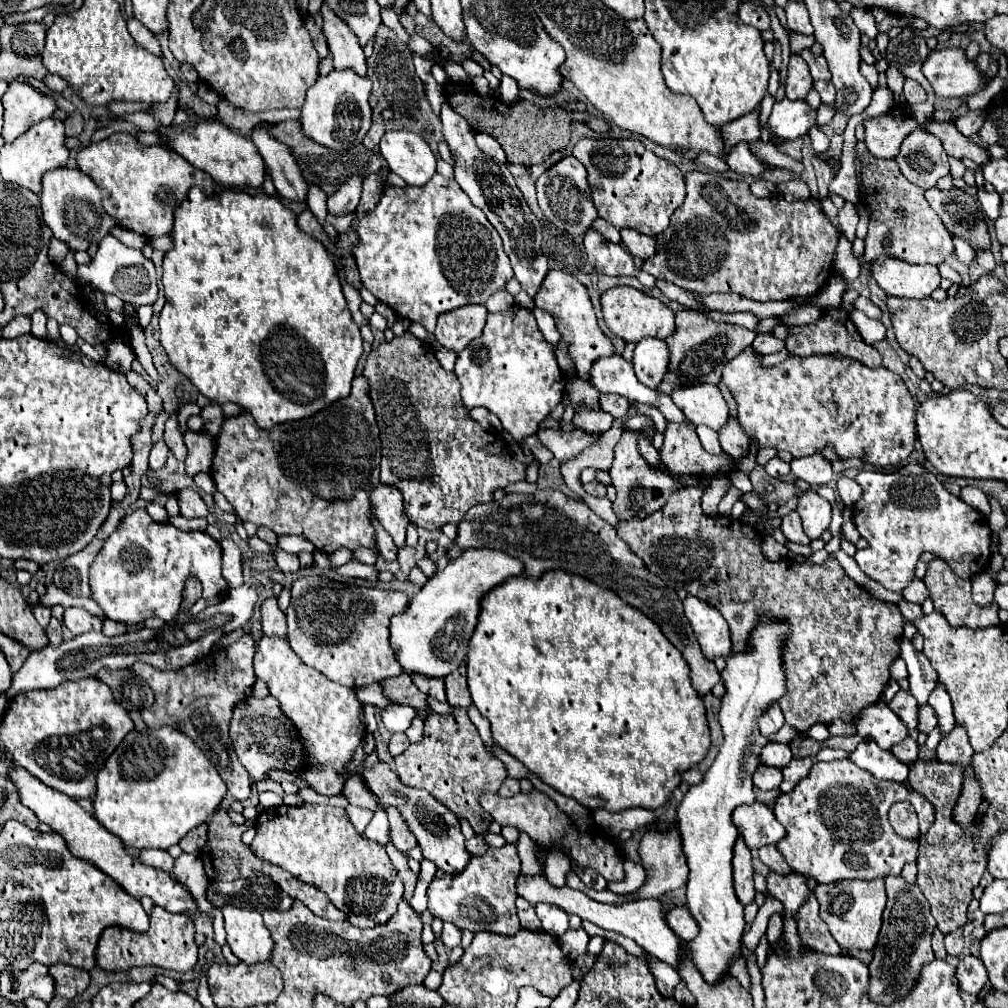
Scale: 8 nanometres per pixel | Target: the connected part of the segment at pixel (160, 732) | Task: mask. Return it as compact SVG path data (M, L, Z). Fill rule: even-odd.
M146 729L144 733L132 731L108 757L106 765L96 775L96 795L94 795L94 817L112 835L118 835L130 851L142 851L144 847L168 849L176 845L190 829L208 821L226 795L226 783L214 769L214 765L204 757L190 737L172 729Z

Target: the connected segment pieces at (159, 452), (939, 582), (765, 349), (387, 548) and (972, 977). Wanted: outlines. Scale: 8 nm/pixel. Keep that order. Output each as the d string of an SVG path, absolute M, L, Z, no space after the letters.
M160 441L160 443L156 443L156 445L152 447L152 451L150 451L150 469L152 469L152 471L158 471L158 469L164 467L166 457L168 457L168 451L170 451L170 449L166 447L164 441Z
M936 559L932 563L928 563L928 573L924 577L924 583L930 591L930 597L934 601L934 607L946 615L948 623L954 625L954 627L994 627L994 625L1000 625L1000 619L998 619L998 605L988 605L988 607L980 607L972 601L972 583L970 579L962 579L958 577L950 565L944 561L944 559Z
M758 333L752 347L756 353L768 355L768 353L778 353L780 349L784 349L784 341L774 337L774 333Z
M374 519L374 529L376 529L376 539L378 539L378 551L384 557L384 561L392 563L398 559L398 549L394 547L394 541L390 539L390 535L380 527L380 523Z
M966 955L964 959L960 959L960 963L956 967L956 977L958 977L960 989L966 993L972 993L972 995L978 995L984 989L984 985L988 983L986 967L974 955Z

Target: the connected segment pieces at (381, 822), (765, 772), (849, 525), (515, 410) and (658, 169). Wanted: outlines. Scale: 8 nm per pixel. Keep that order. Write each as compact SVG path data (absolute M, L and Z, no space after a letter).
M376 809L374 811L374 817L370 821L370 825L366 827L366 831L362 833L366 839L372 839L372 841L378 841L382 845L386 845L388 837L386 837L386 829L388 829L388 817L386 817L386 811L384 809Z
M760 765L758 771L754 773L754 785L762 791L776 789L776 787L780 787L780 783L782 783L782 769L778 769L778 767Z
M844 509L843 519L843 534L847 540L855 544L861 538L861 536L853 523L853 512L849 509Z
M512 305L506 311L500 313L488 313L484 331L480 337L476 337L466 349L458 353L456 369L454 369L460 385L462 385L462 401L466 407L484 407L492 411L500 423L502 429L508 431L514 439L524 439L538 431L538 425L542 419L548 417L548 413L560 403L564 395L566 379L556 363L552 345L546 343L544 335L540 333L536 319L530 311Z
M580 139L572 155L586 167L592 201L598 215L618 231L632 229L642 235L660 235L670 225L670 215L686 195L682 171L644 147L636 139Z

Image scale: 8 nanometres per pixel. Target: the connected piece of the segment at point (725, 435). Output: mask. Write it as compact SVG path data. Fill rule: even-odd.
M730 417L726 421L726 427L722 427L722 431L718 431L718 439L720 439L722 451L728 453L728 455L732 455L732 457L736 457L736 459L748 453L746 451L748 449L746 433L742 431L740 423L734 417Z

